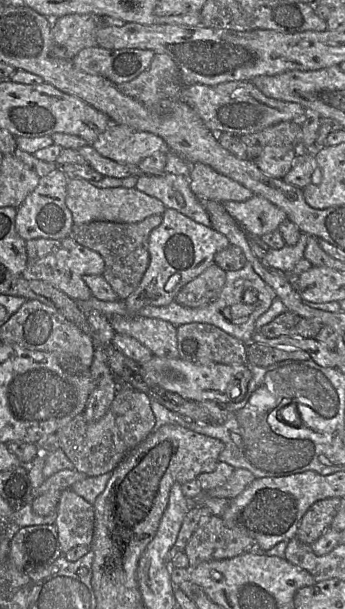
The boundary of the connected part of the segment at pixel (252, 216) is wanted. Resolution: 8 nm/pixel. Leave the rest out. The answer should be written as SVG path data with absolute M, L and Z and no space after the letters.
M256 194L242 202L223 202L223 206L248 235L261 236L275 231L287 219L284 210Z

